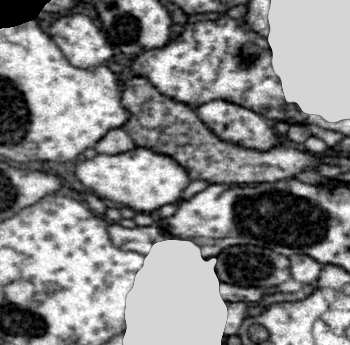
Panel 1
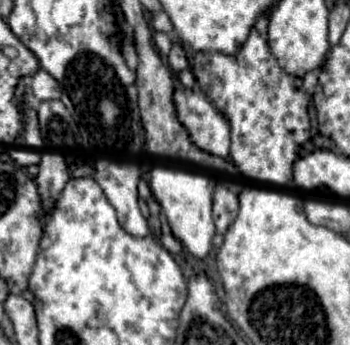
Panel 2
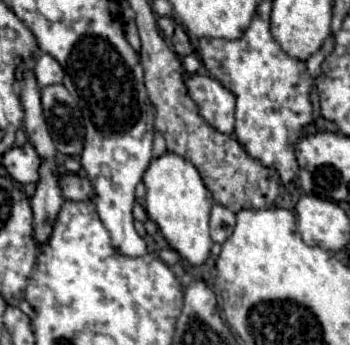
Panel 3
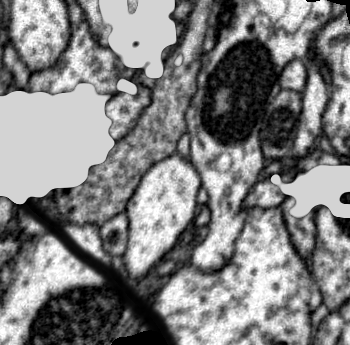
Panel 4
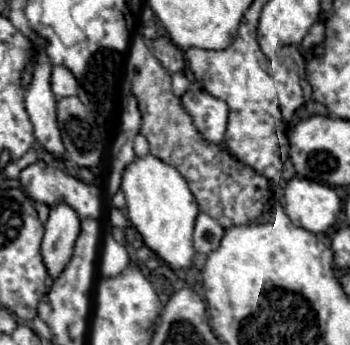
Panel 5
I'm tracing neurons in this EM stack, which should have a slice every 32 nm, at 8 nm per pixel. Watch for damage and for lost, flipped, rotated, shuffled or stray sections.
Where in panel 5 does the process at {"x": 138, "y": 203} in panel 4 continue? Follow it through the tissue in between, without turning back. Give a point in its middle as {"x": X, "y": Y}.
{"x": 160, "y": 208}

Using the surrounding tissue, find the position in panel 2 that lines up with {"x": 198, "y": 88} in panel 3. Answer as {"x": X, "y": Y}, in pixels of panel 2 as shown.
{"x": 193, "y": 111}

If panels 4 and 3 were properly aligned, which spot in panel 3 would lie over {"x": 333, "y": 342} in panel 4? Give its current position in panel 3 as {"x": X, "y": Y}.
{"x": 12, "y": 339}

